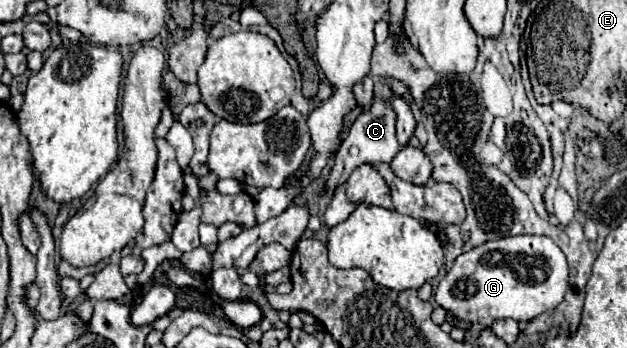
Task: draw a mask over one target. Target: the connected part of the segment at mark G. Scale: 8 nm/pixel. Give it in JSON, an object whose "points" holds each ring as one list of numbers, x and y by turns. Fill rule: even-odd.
{"points":[[518,235,486,241,462,253,438,283,434,299,454,317,488,327,496,319,532,321,540,313,560,305,566,287,568,265,558,245,544,235]]}

